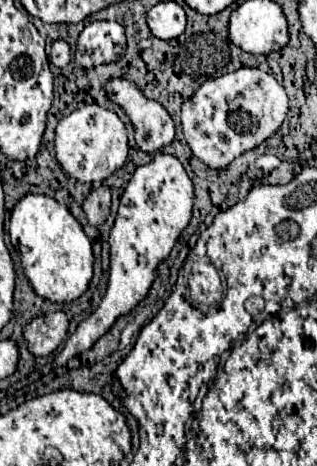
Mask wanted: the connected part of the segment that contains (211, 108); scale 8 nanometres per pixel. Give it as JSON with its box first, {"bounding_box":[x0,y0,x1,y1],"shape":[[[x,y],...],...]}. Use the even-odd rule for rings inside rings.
{"bounding_box":[182,67,288,169],"shape":[[[242,67],[218,79],[208,79],[182,105],[184,137],[192,153],[208,167],[224,169],[244,151],[258,147],[278,131],[288,113],[288,97],[274,75]]]}

